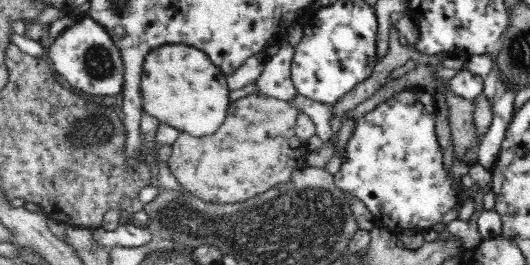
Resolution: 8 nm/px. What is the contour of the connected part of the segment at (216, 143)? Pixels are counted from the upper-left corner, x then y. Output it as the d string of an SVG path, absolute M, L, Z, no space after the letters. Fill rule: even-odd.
M246 95L228 103L227 115L223 125L219 126L219 129L208 136L203 137L193 137L188 133L181 132L179 137L173 142L171 146L171 156L169 160L166 161L167 168L171 175L175 177L177 183L182 185L185 191L199 197L201 200L209 204L239 204L240 202L245 202L251 200L253 197L261 195L261 193L266 193L271 187L277 184L285 184L291 180L293 173L298 170L305 169L305 154L306 147L303 141L297 137L295 133L296 127L296 117L299 115L298 111L290 104L290 100L281 101L279 99L273 99L272 97L261 97L256 95Z

